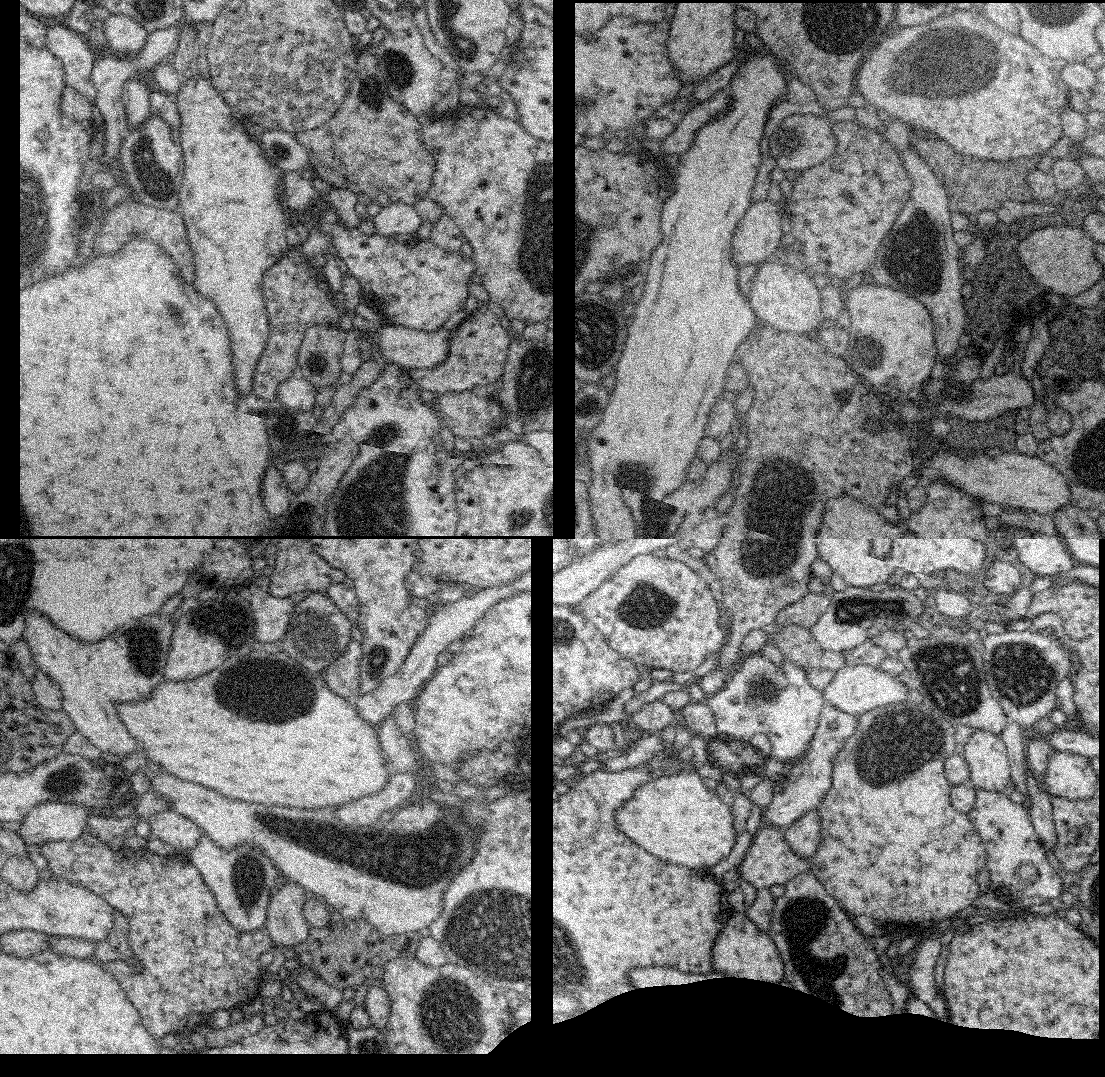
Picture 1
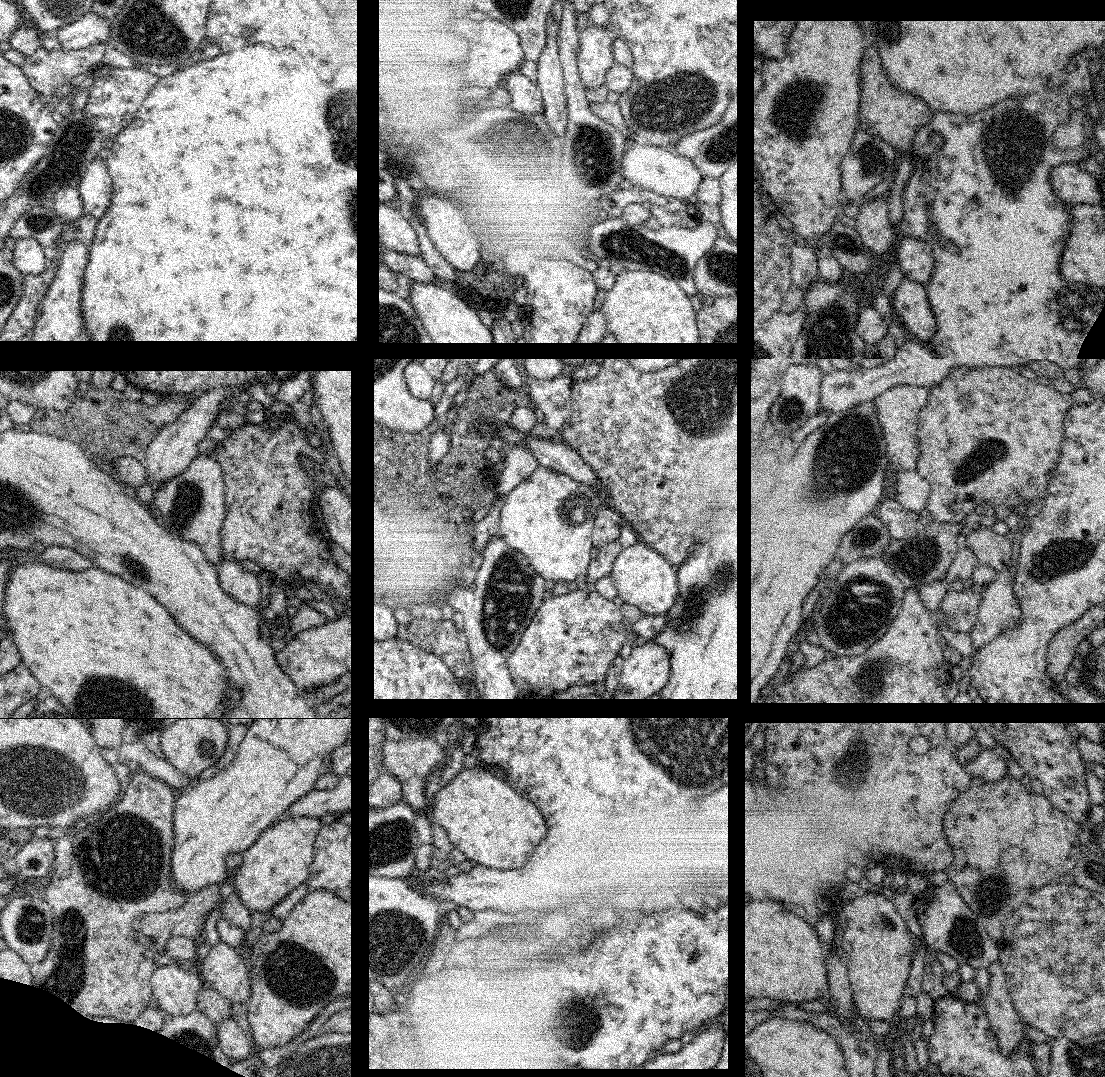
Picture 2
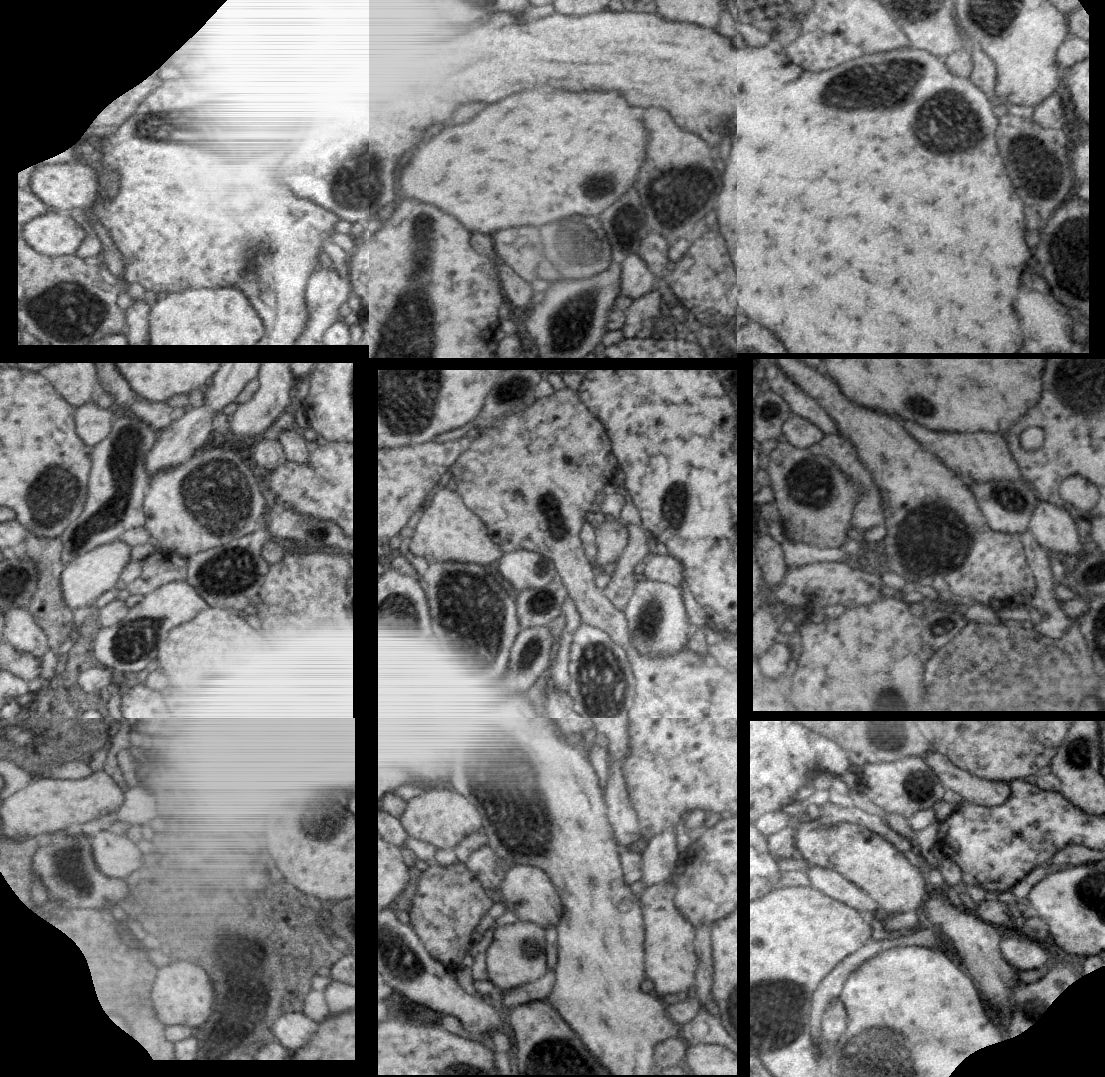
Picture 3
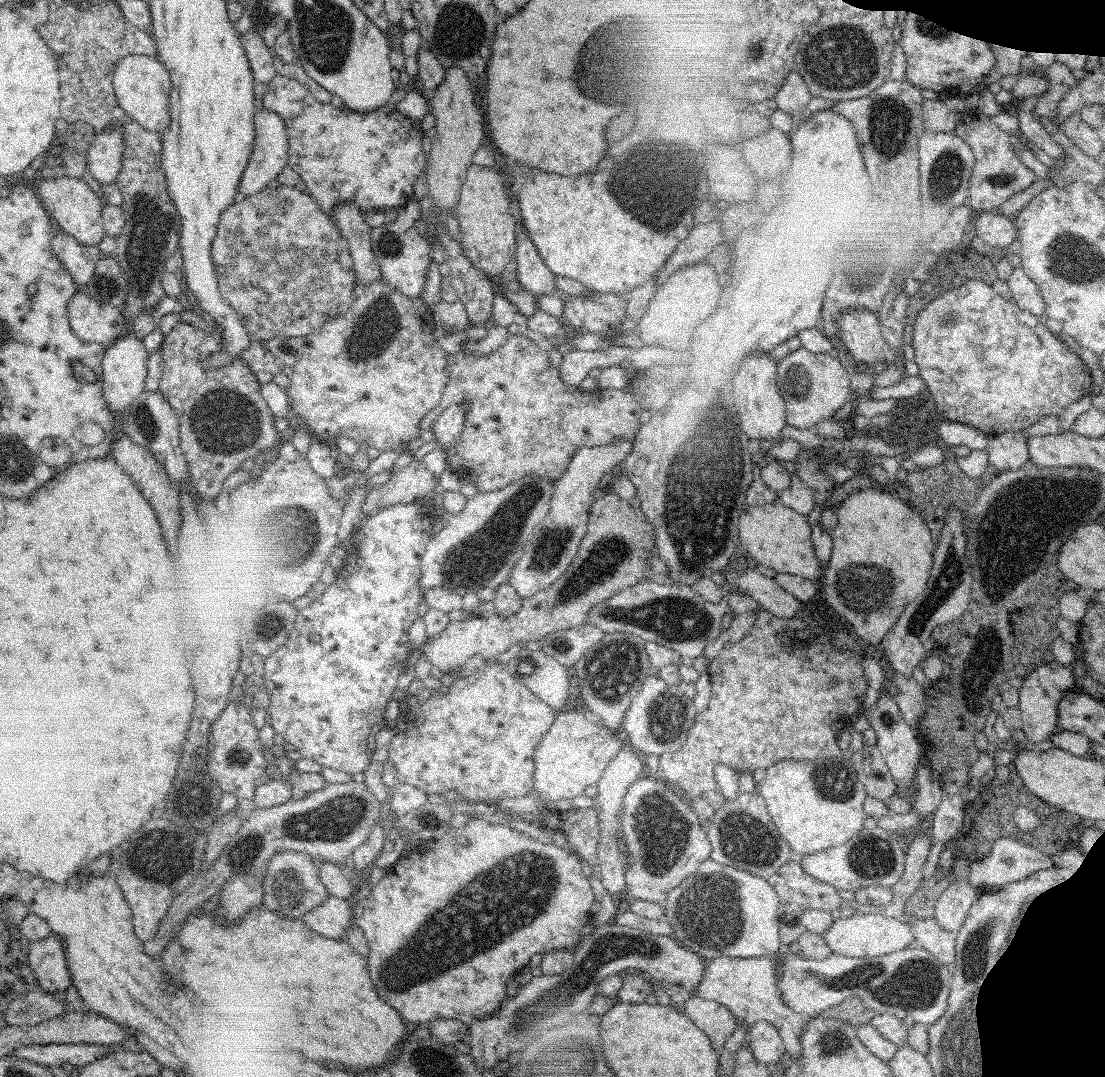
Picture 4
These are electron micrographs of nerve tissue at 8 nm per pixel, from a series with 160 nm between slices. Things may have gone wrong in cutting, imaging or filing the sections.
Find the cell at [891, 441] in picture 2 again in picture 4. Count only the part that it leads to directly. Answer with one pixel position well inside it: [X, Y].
[574, 754]

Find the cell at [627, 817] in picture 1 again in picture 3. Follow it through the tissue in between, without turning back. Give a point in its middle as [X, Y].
[196, 333]

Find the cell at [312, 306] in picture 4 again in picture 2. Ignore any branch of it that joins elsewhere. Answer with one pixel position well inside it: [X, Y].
[1075, 964]

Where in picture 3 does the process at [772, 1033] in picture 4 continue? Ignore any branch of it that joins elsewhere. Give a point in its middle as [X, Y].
[93, 421]

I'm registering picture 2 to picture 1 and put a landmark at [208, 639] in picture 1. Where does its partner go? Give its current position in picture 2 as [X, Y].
[173, 35]

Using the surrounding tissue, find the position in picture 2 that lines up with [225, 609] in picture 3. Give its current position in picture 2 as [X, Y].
[685, 288]

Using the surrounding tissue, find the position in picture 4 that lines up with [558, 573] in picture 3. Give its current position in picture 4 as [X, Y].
[506, 645]

